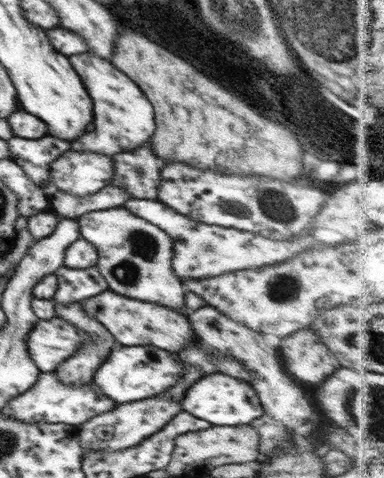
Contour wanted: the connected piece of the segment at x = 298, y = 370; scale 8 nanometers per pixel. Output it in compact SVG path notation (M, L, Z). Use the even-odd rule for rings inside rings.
M302 328L282 339L280 353L292 377L302 383L320 383L341 367L338 360L323 345L319 335Z

